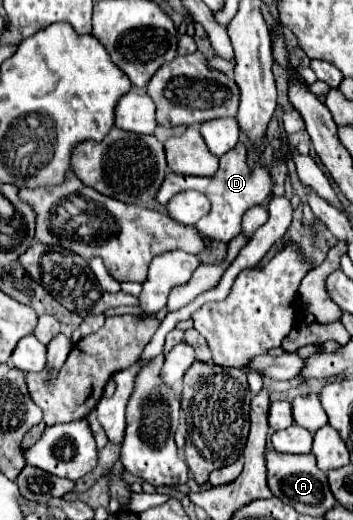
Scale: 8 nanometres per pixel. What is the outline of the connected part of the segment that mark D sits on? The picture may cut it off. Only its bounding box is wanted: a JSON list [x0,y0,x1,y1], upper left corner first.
[156,143,272,243]

